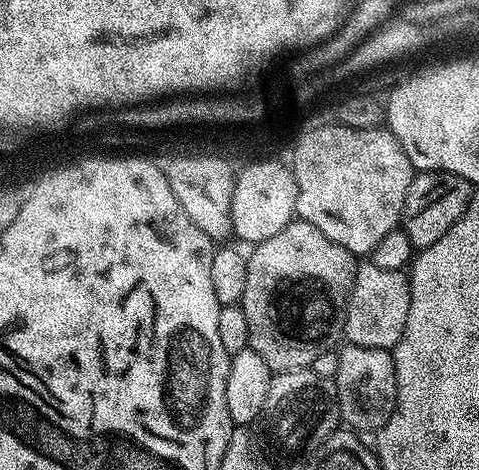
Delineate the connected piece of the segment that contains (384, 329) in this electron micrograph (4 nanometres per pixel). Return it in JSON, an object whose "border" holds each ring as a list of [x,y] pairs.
{"border":[[[371,261],[362,262],[355,273],[349,304],[345,310],[344,338],[355,345],[388,351],[396,347],[403,337],[410,309],[411,289],[405,271],[379,269],[379,265]]]}

